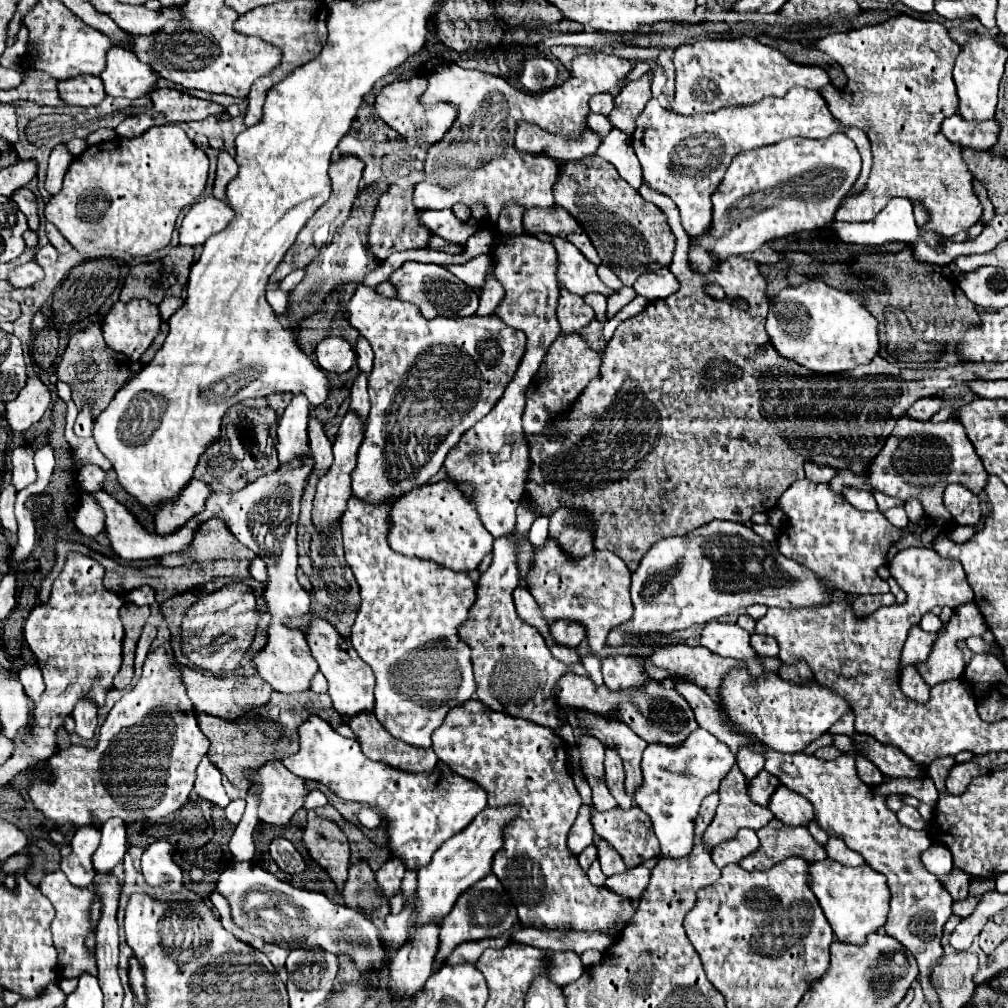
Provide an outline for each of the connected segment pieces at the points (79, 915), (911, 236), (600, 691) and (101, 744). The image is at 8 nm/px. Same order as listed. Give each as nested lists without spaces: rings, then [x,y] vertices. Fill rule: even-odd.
[[[58,870],[46,874],[40,890],[56,908],[56,918],[52,922],[54,948],[58,950],[58,970],[62,978],[78,978],[82,972],[90,972],[96,976],[96,956],[86,952],[86,932],[90,932],[90,900],[94,900],[94,892],[88,888],[78,888],[68,882],[68,878]]]
[[[892,198],[890,204],[870,222],[834,222],[834,228],[840,240],[862,246],[882,246],[886,242],[912,244],[918,240],[912,204],[906,198]]]
[[[564,674],[554,688],[558,704],[568,708],[580,708],[594,714],[612,714],[612,718],[628,724],[642,740],[660,742],[660,744],[680,744],[698,728],[694,720],[694,712],[688,702],[674,690],[664,688],[658,682],[650,682],[642,688],[634,688],[634,692],[610,692],[606,686],[596,686],[590,678],[582,678],[576,674]]]
[[[154,648],[148,652],[144,662],[144,672],[134,690],[126,692],[110,710],[104,726],[100,728],[98,744],[92,746],[70,746],[60,750],[48,760],[46,776],[40,776],[28,788],[28,796],[34,806],[58,824],[72,822],[76,826],[90,824],[90,816],[98,816],[106,822],[112,816],[120,816],[126,824],[136,820],[152,820],[176,812],[190,796],[192,784],[196,780],[196,766],[208,752],[210,742],[198,728],[196,712],[186,696],[186,686],[182,684],[180,664],[172,660],[166,648]]]

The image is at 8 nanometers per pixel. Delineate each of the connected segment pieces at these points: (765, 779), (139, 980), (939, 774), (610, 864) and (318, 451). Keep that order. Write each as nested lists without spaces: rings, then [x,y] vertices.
[[[762,770],[756,778],[750,780],[748,784],[748,794],[750,798],[760,804],[760,806],[768,806],[770,796],[776,792],[776,788],[780,786],[780,780],[772,774],[766,774],[766,770]]]
[[[132,956],[128,962],[128,978],[130,978],[130,988],[134,990],[136,998],[140,1004],[146,1004],[146,990],[144,990],[144,976],[142,976],[142,966],[138,960]]]
[[[946,756],[946,758],[940,758],[940,760],[934,760],[930,766],[928,766],[928,776],[932,778],[937,790],[944,790],[946,788],[946,776],[950,772],[950,768],[956,764],[956,760],[952,756]]]
[[[596,838],[594,846],[598,848],[598,862],[600,862],[600,868],[602,868],[604,876],[612,876],[612,874],[618,874],[618,872],[626,870],[622,856],[616,850],[612,850],[610,844]]]
[[[320,420],[308,422],[308,438],[310,438],[310,452],[314,458],[314,472],[324,476],[332,464],[332,442],[324,432],[324,424]]]

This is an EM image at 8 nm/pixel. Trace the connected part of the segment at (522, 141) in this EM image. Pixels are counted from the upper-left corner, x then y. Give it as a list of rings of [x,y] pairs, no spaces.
[[[520,120],[516,124],[516,136],[514,136],[514,146],[518,150],[530,152],[530,154],[544,154],[544,156],[550,156],[552,160],[562,160],[562,162],[578,160],[594,154],[600,142],[602,142],[602,136],[592,132],[588,124],[584,126],[580,138],[564,138],[564,136],[548,134],[546,130],[538,128],[538,124]]]

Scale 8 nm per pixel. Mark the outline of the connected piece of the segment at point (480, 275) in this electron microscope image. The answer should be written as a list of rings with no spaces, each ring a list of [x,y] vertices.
[[[472,258],[466,264],[452,264],[446,268],[450,272],[454,272],[454,276],[458,276],[464,284],[468,284],[472,288],[480,288],[484,284],[488,266],[490,266],[490,258]]]

